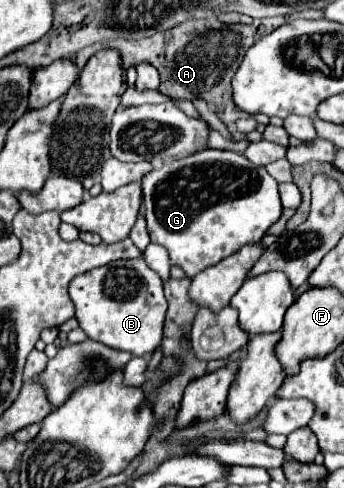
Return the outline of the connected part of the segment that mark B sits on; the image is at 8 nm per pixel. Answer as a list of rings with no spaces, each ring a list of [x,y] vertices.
[[[143,255],[77,275],[69,283],[69,297],[75,305],[75,319],[89,339],[135,357],[151,357],[161,345],[167,299],[163,297],[161,277],[147,267]]]

